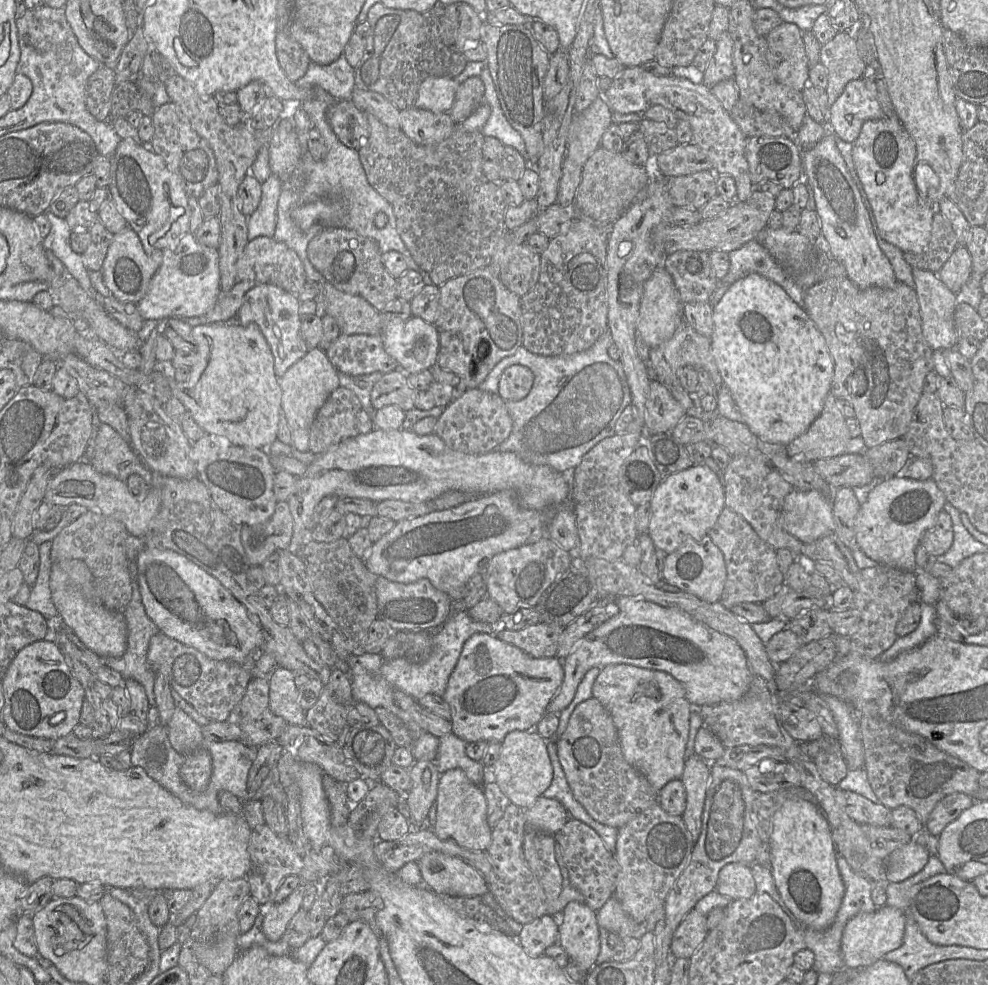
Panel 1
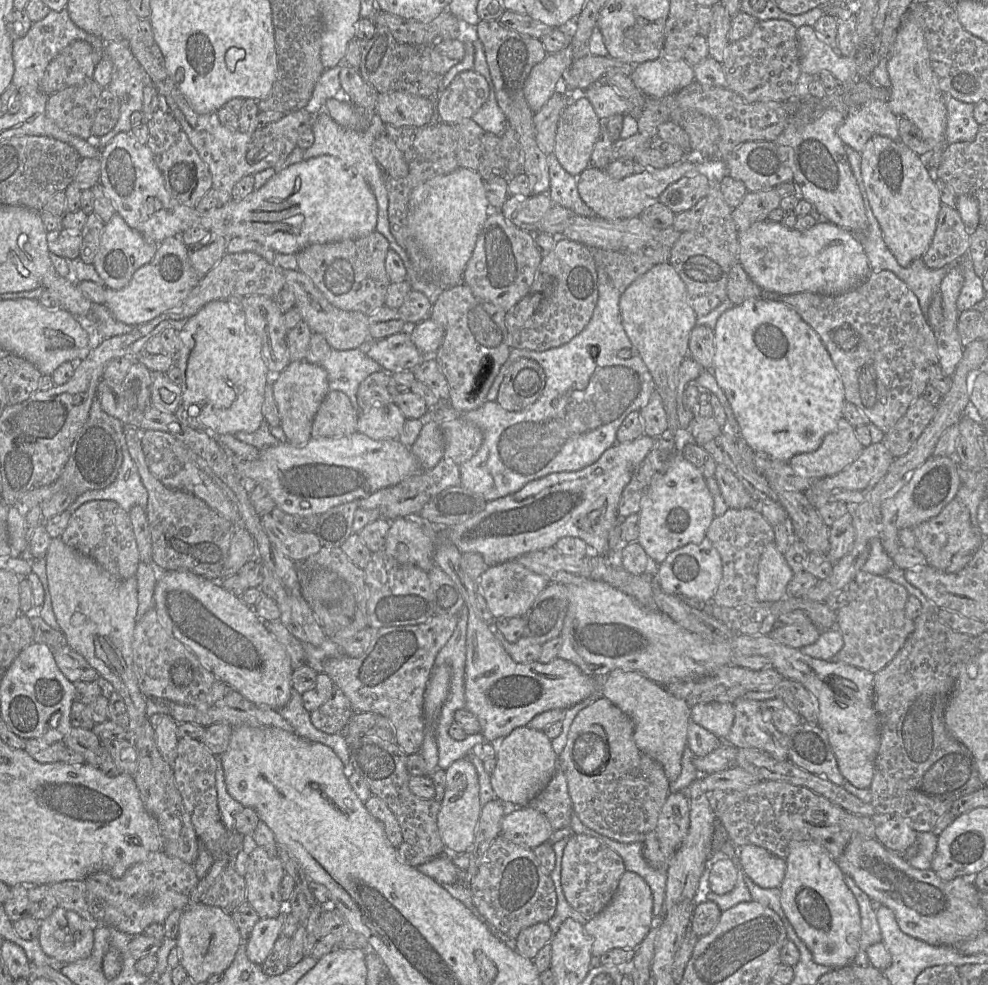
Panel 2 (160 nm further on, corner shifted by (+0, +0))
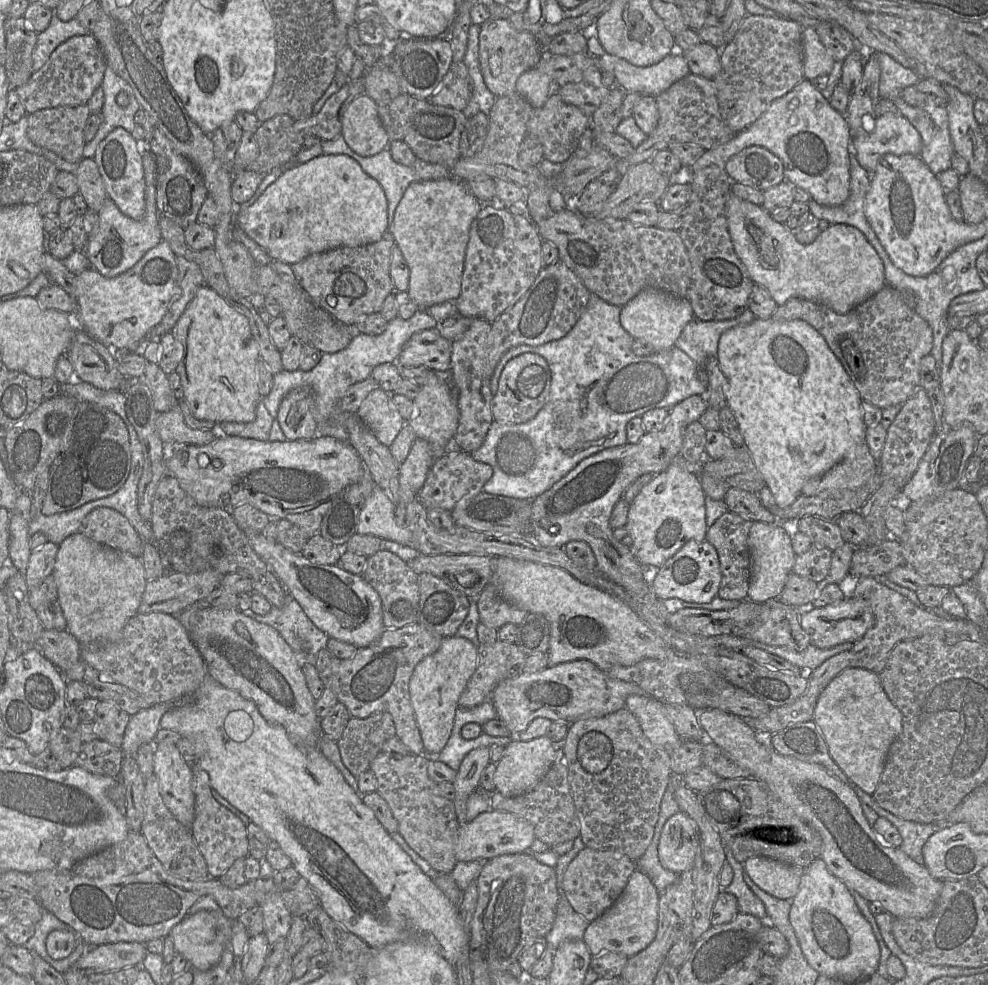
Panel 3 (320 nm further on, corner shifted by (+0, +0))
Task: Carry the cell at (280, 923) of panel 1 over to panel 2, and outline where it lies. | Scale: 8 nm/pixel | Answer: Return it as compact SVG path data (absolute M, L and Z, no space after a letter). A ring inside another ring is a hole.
M283 911L276 918L261 918L255 924L246 947L246 954L251 962L263 965L281 935L284 922Z

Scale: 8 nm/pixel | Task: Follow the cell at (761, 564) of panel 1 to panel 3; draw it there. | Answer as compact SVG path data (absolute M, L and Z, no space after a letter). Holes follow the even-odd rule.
M727 511L707 529L706 540L715 547L720 562L721 583L717 596L722 599L738 601L748 599L752 565L748 535L753 522L755 521Z

